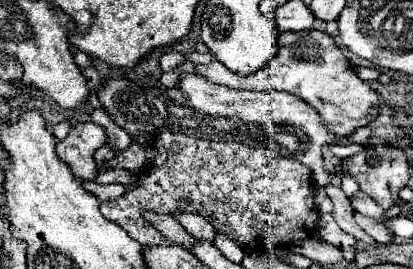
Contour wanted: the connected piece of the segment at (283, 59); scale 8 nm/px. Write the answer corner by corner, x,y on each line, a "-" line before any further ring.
318,30
278,32
278,52
250,76
238,76
218,60
212,60
206,66
194,66
194,72
208,78
210,82
224,84
236,90
282,90
296,94
320,114
322,124
326,124
326,128
334,136
346,136
358,126
370,124
380,110
380,94
352,72
350,62
334,44
334,38

